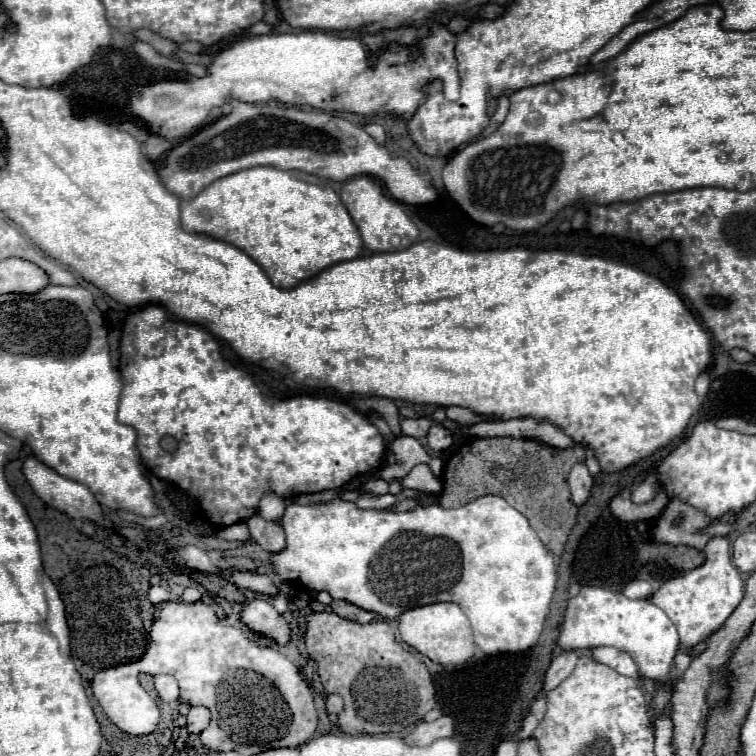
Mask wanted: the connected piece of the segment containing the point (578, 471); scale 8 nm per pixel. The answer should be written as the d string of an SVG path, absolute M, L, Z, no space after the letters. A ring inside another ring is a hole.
M576 464L568 476L568 486L570 486L570 500L576 506L582 506L592 490L592 476L584 464Z

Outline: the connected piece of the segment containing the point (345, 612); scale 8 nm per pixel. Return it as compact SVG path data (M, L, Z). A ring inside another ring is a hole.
M332 600L332 602L330 602L330 608L332 608L332 612L338 614L340 618L346 618L346 620L352 620L352 622L360 622L360 624L372 622L372 620L376 618L376 614L366 612L366 610L354 606L354 604L350 604L350 602L344 602L344 600Z

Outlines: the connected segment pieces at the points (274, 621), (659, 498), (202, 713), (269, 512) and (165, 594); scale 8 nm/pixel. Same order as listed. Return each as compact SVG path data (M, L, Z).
M268 598L246 602L242 610L242 622L248 624L254 632L262 632L280 644L288 644L290 640L290 624L284 620L282 614L274 610Z
M662 488L658 490L656 498L652 498L646 504L634 504L630 498L630 490L622 490L618 496L612 498L610 510L616 518L624 522L640 522L656 518L662 512L662 508L666 508L666 504L668 504L668 494Z
M196 706L196 708L190 708L188 716L186 716L188 724L188 732L194 732L194 734L200 734L208 724L210 724L210 710L204 708L204 706Z
M266 492L260 502L258 502L258 514L264 518L264 520L276 520L284 514L284 500L282 496L274 494L274 492Z
M152 586L150 592L148 592L148 600L150 600L154 606L158 606L158 604L170 600L170 592L168 592L166 588L162 588L162 586Z

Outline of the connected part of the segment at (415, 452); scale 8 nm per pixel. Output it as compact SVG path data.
M398 436L386 452L386 462L380 468L380 478L384 478L386 482L390 480L402 480L416 464L430 464L434 474L440 476L444 470L444 460L432 460L424 446L410 436Z

